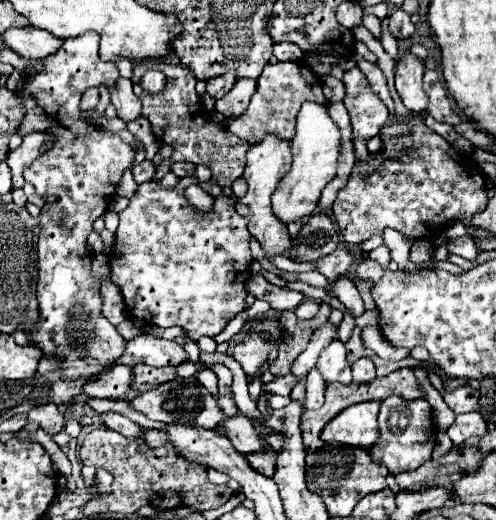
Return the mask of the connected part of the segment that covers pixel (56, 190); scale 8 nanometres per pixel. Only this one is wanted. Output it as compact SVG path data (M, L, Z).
M86 33L82 37L66 39L62 49L46 57L46 73L38 73L26 79L20 95L20 101L26 107L26 117L18 129L20 135L32 131L48 131L56 135L54 147L36 159L24 173L24 181L36 187L38 195L54 197L56 201L46 203L40 213L40 241L38 241L38 307L40 319L38 323L28 329L28 341L38 345L44 351L44 357L56 357L62 361L58 367L62 371L64 381L76 381L84 377L98 375L114 365L118 357L124 355L126 339L116 331L116 327L102 315L102 297L100 297L100 283L92 275L92 255L88 253L86 239L92 233L92 223L102 217L114 199L116 185L126 169L134 165L134 149L124 143L116 133L102 131L80 117L80 97L88 87L104 85L112 87L120 77L118 67L114 63L100 61L98 55L98 37L96 33Z

